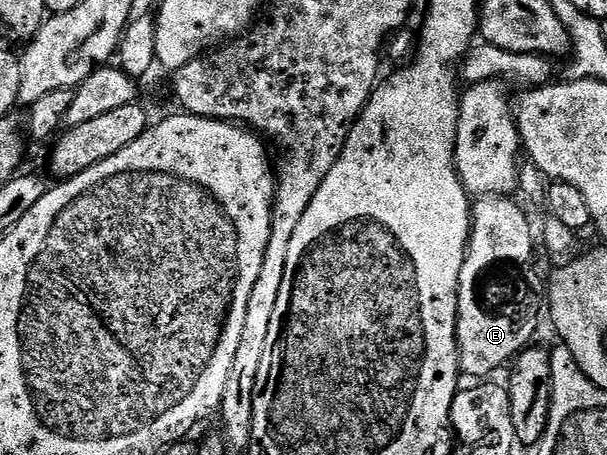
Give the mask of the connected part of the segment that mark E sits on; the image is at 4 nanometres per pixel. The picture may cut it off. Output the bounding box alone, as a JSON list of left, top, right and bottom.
[457,195,545,377]

